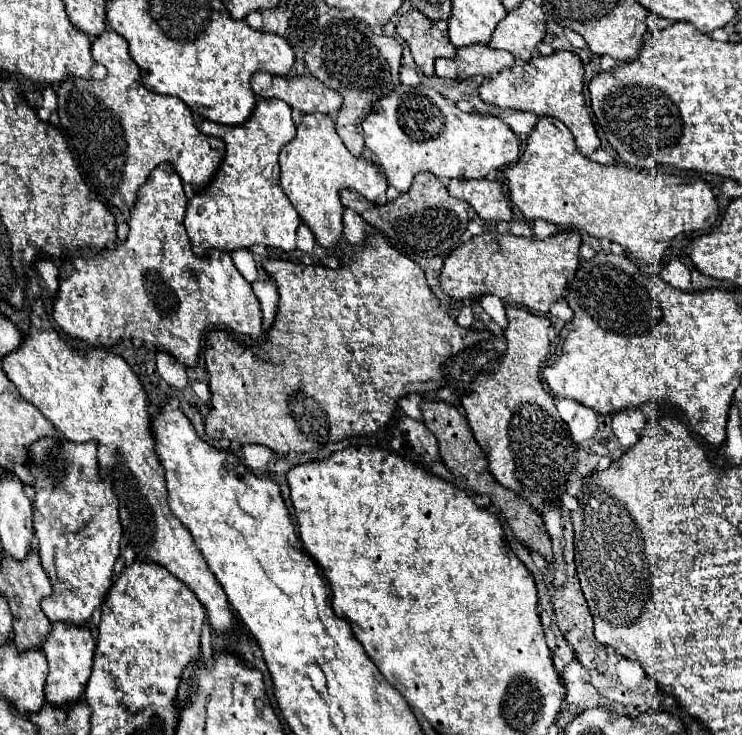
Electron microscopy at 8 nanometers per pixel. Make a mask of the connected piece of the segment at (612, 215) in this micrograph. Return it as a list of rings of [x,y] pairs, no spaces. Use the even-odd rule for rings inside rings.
[[[539,118],[523,156],[503,174],[509,184],[509,198],[525,220],[541,218],[563,228],[585,230],[593,238],[621,244],[645,264],[663,264],[665,250],[677,234],[709,230],[719,216],[717,200],[705,180],[689,175],[645,174],[623,164],[601,166],[575,148],[569,128],[555,118]]]

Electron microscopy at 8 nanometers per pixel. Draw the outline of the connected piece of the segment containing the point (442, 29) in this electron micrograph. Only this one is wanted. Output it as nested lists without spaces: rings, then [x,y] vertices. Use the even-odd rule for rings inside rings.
[[[409,10],[399,18],[397,34],[409,44],[413,60],[425,76],[435,74],[435,58],[455,56],[455,48],[447,38],[447,22],[431,22],[417,10]]]

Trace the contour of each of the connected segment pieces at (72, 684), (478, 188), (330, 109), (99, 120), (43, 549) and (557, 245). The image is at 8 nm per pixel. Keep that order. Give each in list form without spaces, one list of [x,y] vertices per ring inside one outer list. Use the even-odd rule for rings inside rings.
[[[53,624],[51,634],[45,640],[43,652],[49,662],[49,676],[45,682],[45,702],[57,708],[65,708],[75,704],[87,686],[93,666],[93,652],[95,652],[95,638],[87,628],[73,628],[69,624]]]
[[[481,178],[481,180],[451,180],[447,190],[453,198],[469,202],[479,218],[487,222],[511,222],[511,206],[501,192],[501,184]]]
[[[253,74],[251,78],[253,92],[259,98],[279,98],[285,100],[293,110],[301,114],[337,114],[343,106],[343,100],[337,92],[325,88],[313,76],[271,76],[271,74]]]
[[[107,30],[99,38],[95,38],[93,58],[95,62],[107,68],[105,80],[69,78],[61,82],[61,86],[57,88],[57,104],[59,104],[57,114],[61,120],[61,130],[91,190],[107,206],[115,206],[119,212],[131,210],[137,204],[137,194],[141,184],[147,182],[149,174],[159,164],[171,164],[185,184],[191,184],[197,190],[199,188],[205,190],[209,182],[215,178],[219,164],[223,162],[225,156],[225,144],[221,142],[221,138],[201,134],[195,126],[191,110],[181,100],[177,100],[175,96],[153,94],[143,86],[139,66],[129,56],[127,42],[117,32]]]
[[[63,436],[59,440],[39,440],[31,446],[31,462],[27,466],[35,476],[35,536],[41,556],[41,566],[47,572],[53,594],[41,608],[51,622],[69,622],[73,626],[83,626],[93,612],[101,606],[105,594],[113,586],[113,564],[119,558],[121,542],[121,522],[119,522],[119,504],[113,494],[111,480],[99,478],[97,464],[97,444],[69,444]]]
[[[485,232],[483,236],[473,236],[445,258],[439,284],[441,290],[455,300],[475,302],[481,296],[495,294],[505,304],[549,314],[551,304],[563,298],[567,280],[573,278],[579,268],[579,246],[579,232],[561,232],[547,240]]]

